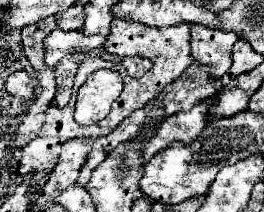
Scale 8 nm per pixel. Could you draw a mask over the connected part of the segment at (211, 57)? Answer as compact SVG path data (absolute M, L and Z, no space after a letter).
M200 24L192 26L192 58L212 68L212 78L228 72L230 48L236 42L236 34L220 28L206 28Z

